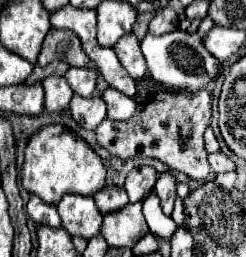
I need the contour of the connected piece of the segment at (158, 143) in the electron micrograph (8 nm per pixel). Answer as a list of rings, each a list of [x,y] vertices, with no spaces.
[[[202,89],[196,97],[176,93],[160,93],[136,105],[136,113],[128,121],[104,119],[96,129],[98,143],[114,157],[152,157],[168,165],[172,171],[186,173],[192,179],[204,179],[210,173],[208,153],[204,149],[204,131],[210,125],[212,97]]]

